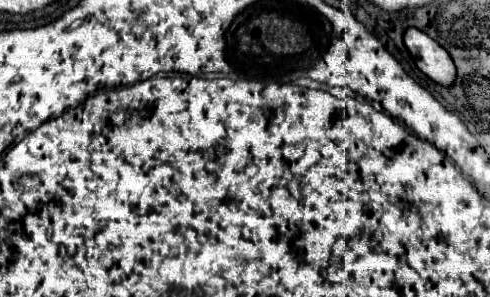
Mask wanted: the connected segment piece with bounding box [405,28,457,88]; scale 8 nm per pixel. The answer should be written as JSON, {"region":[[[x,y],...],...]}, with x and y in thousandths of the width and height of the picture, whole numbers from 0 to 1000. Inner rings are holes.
{"region":[[[835,94],[827,108],[827,155],[843,189],[851,229],[867,256],[876,256],[884,276],[900,290],[912,290],[912,296],[924,290],[933,242],[908,162],[888,148],[888,135],[880,135],[867,108],[855,108],[851,94]]]}

